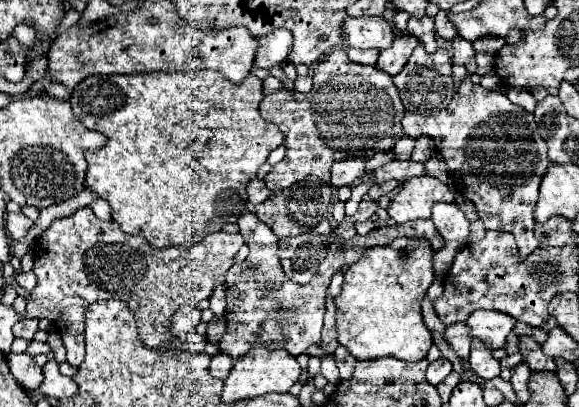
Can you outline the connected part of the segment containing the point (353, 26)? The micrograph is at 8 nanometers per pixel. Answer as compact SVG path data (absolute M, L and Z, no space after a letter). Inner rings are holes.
M378 16L378 18L346 18L346 44L354 48L390 48L394 42L394 28L392 24Z

